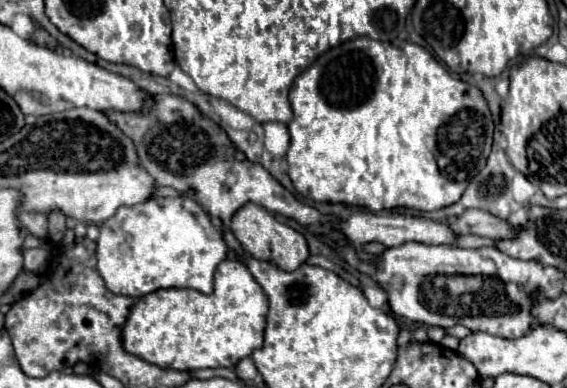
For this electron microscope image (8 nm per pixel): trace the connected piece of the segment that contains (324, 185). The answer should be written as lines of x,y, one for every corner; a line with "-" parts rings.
353,38
341,42
339,46
321,54
305,72
301,72
301,76
297,76
297,80
289,90
289,102
293,108
293,120
287,126
291,134
291,146
285,156
289,164
289,178
295,190
303,198
311,198
315,202
347,204
347,206
365,208
370,212
393,208
409,208
421,212
439,210
455,204
461,198
469,180
483,170
487,156
491,152
493,120
483,94
475,86
469,86
463,80
453,78
449,70
441,62
437,62
423,46
417,46
409,41
396,39
391,42
381,42
371,38

